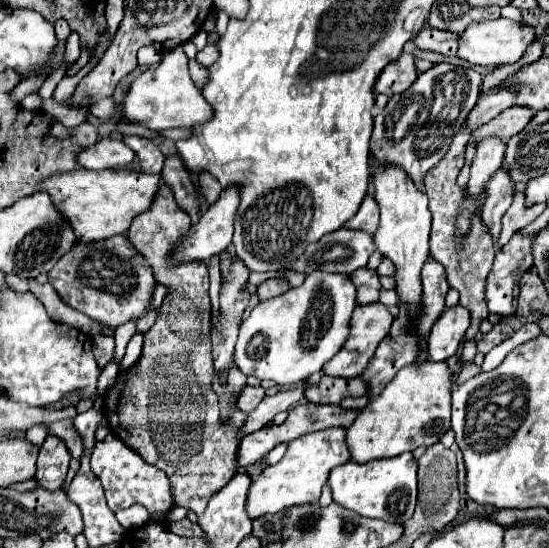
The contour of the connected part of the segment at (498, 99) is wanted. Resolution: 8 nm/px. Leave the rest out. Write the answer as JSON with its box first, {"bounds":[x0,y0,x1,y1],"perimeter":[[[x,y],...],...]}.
{"bounds":[466,87,516,131],"perimeter":[[[500,87],[500,91],[494,91],[494,93],[486,95],[484,99],[478,99],[476,107],[468,113],[466,127],[470,131],[476,131],[480,125],[488,123],[496,115],[500,115],[502,111],[512,107],[514,97],[516,97],[516,91],[512,87]]]}

